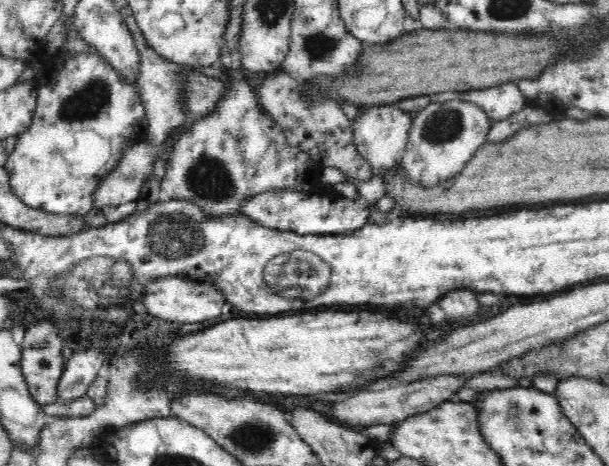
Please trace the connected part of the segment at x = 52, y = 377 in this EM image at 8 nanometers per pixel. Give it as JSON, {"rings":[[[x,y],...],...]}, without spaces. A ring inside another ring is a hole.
{"rings":[[[44,320],[26,329],[22,338],[21,372],[25,376],[25,382],[28,383],[31,398],[42,406],[56,402],[57,387],[65,369],[65,361],[61,355],[63,344],[56,329],[56,320]]]}

